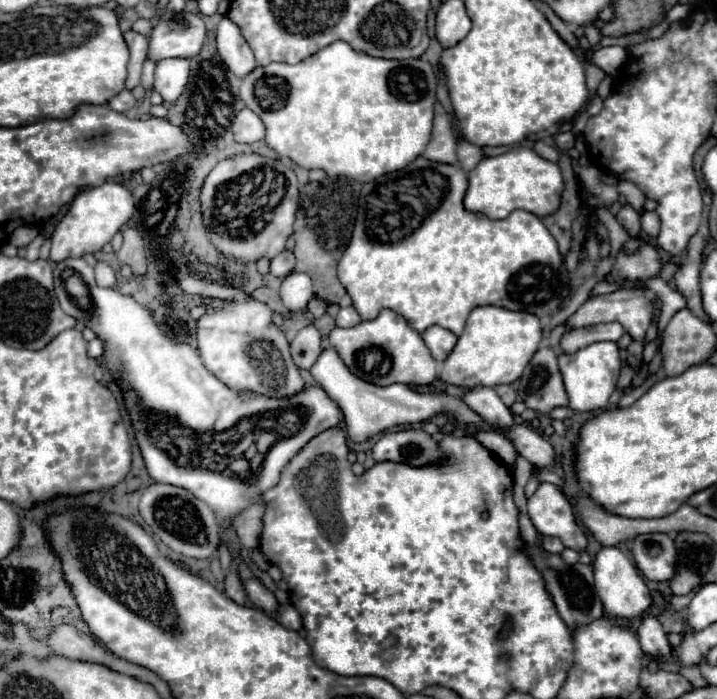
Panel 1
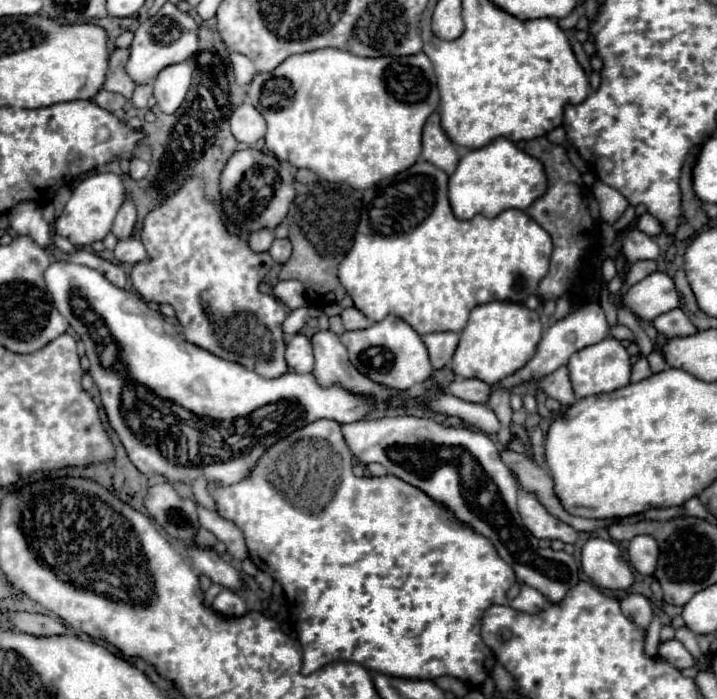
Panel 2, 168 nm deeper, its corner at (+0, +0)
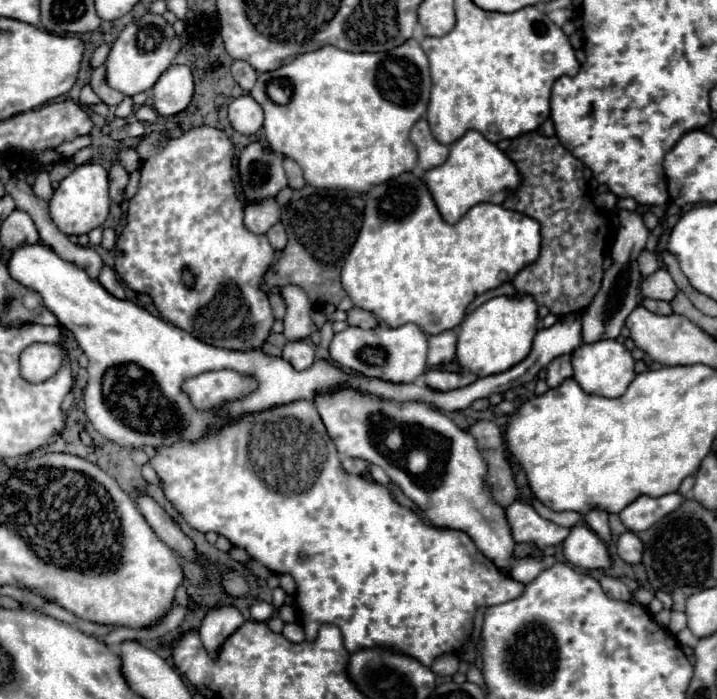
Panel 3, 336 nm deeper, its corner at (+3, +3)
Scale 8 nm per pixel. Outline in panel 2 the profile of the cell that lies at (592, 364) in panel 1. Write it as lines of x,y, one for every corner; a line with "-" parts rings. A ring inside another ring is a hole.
606,337
606,339
602,339
602,343
596,343
596,345
584,347
582,351
576,351
568,361
568,371
570,371
574,395
580,401
588,395
612,393
612,391
624,387
630,379
630,357
620,341
616,341
614,337

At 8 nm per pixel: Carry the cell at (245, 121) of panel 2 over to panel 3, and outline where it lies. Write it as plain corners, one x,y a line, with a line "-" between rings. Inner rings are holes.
247,94
239,96
229,104
231,126
241,134
255,134
263,126
263,108

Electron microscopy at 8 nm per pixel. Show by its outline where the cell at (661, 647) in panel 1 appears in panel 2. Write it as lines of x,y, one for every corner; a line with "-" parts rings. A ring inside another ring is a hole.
626,595
622,601
620,601
620,607
622,607
622,613
636,625
640,627
644,633
648,631
650,623
652,623
652,617
654,617
654,609
650,605
650,601
642,595

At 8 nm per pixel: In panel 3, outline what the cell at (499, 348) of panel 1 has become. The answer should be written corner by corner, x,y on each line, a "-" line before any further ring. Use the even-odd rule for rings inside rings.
531,294
495,296
487,300
461,324
457,340
457,362
479,378
513,368
531,350
533,336
537,334
537,320
537,304

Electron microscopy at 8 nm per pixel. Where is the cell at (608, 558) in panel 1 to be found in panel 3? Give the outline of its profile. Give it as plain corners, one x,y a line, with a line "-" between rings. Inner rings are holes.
573,526
563,540
563,556
577,568
595,570
611,564
605,542
587,526

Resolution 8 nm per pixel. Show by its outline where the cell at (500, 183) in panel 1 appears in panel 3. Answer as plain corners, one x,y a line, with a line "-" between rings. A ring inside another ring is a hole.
467,130
455,140
449,146
449,158
441,166
423,172
421,180
427,184
441,218
449,224
455,224
475,204
501,204
515,190
515,184
519,184
515,164
511,164
511,160
477,130

